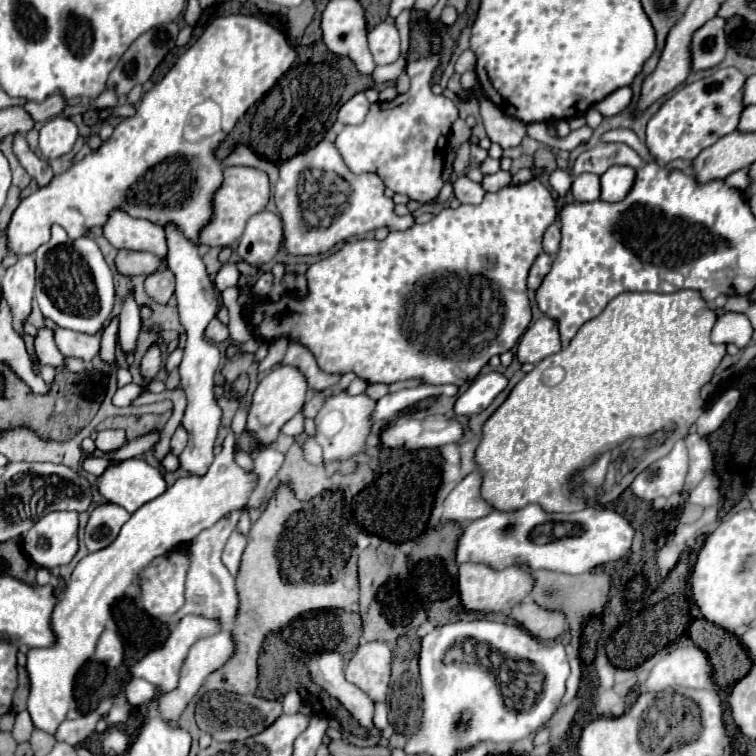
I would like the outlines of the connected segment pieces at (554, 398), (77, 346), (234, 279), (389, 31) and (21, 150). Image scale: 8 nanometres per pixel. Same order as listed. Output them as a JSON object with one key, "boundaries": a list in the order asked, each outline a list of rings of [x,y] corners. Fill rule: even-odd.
{"boundaries":[[[[680,290],[674,294],[654,294],[654,292],[624,292],[620,296],[616,296],[606,310],[596,316],[594,320],[588,320],[578,334],[572,338],[568,348],[562,348],[558,354],[552,354],[548,358],[544,358],[542,362],[538,362],[534,366],[532,372],[528,372],[510,392],[508,400],[488,418],[488,422],[484,424],[484,434],[480,440],[480,446],[476,450],[476,464],[480,468],[480,472],[484,474],[482,478],[482,494],[486,498],[486,502],[490,502],[496,510],[500,512],[512,512],[512,510],[520,510],[528,504],[540,504],[544,510],[548,512],[576,512],[582,510],[586,506],[596,506],[596,504],[606,504],[610,500],[614,500],[618,494],[622,494],[630,484],[632,478],[636,478],[636,474],[640,474],[642,468],[648,468],[650,462],[656,460],[656,456],[668,454],[668,450],[672,450],[674,442],[678,438],[684,438],[688,434],[688,428],[696,422],[696,418],[704,412],[704,402],[700,398],[700,388],[704,384],[708,384],[714,376],[714,370],[718,368],[718,364],[722,362],[722,358],[726,356],[726,344],[712,344],[710,340],[710,332],[712,326],[716,324],[718,316],[714,310],[710,310],[708,302],[702,298],[702,294],[698,290]],[[550,366],[562,366],[566,370],[566,378],[558,384],[558,386],[544,386],[540,382],[540,376],[546,368]],[[516,410],[522,410],[522,418],[540,418],[540,422],[516,422]],[[604,452],[616,452],[616,458],[612,462],[612,468],[606,474],[606,480],[602,486],[592,486],[584,480],[582,476],[582,468],[590,466],[600,454]]],[[[52,324],[52,330],[54,330],[54,342],[64,356],[92,360],[98,354],[102,330],[96,334],[82,334],[82,332],[72,332],[72,330],[60,328],[56,324]]],[[[236,262],[224,264],[222,270],[220,270],[220,272],[216,274],[216,278],[214,278],[218,290],[226,290],[226,288],[230,288],[230,286],[238,286],[238,280],[240,280],[240,272],[238,272]]],[[[388,20],[368,32],[368,48],[376,64],[392,64],[400,58],[400,34]]],[[[14,134],[14,154],[18,158],[18,162],[24,166],[24,170],[38,182],[38,186],[46,186],[50,182],[50,178],[54,176],[52,174],[52,168],[48,166],[46,160],[38,158],[30,148],[28,148],[28,142],[22,134]]]]}

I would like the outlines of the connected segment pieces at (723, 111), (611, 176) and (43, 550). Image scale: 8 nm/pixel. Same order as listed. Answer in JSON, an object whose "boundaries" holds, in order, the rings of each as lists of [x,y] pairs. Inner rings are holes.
{"boundaries":[[[[718,68],[714,74],[686,84],[678,92],[674,92],[648,120],[646,146],[650,148],[652,156],[660,164],[668,164],[678,158],[692,162],[704,148],[734,132],[738,128],[742,110],[746,108],[742,102],[744,82],[746,76],[740,70]]],[[[612,166],[602,176],[602,200],[606,202],[620,202],[628,196],[634,186],[636,168],[632,166]]],[[[50,512],[24,534],[24,552],[42,568],[68,564],[78,552],[78,512]]]]}

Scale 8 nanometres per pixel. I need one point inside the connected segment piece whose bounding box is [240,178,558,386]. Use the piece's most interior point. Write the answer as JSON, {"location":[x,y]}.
{"location":[392,310]}

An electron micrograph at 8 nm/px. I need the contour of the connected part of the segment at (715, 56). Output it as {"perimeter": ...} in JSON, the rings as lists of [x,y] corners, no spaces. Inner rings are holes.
{"perimeter":[[[716,16],[708,20],[692,38],[692,70],[706,70],[724,60],[726,54],[726,20]]]}

